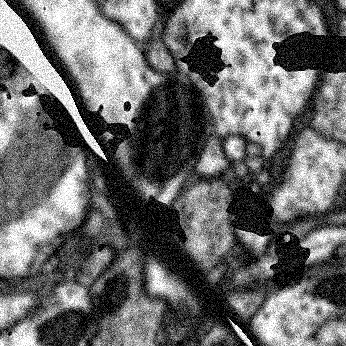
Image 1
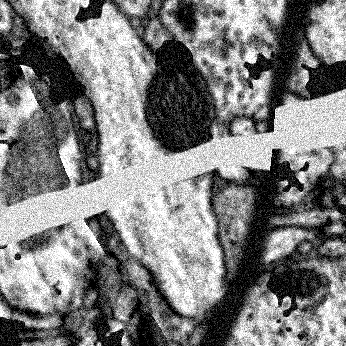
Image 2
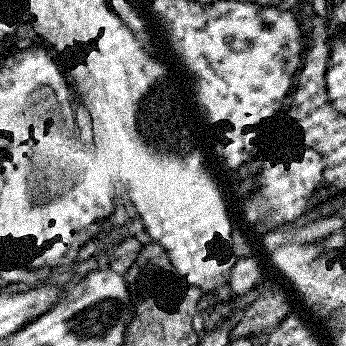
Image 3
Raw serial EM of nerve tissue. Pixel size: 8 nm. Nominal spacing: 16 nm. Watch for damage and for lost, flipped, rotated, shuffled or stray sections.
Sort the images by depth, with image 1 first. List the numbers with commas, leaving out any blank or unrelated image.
1, 3, 2

